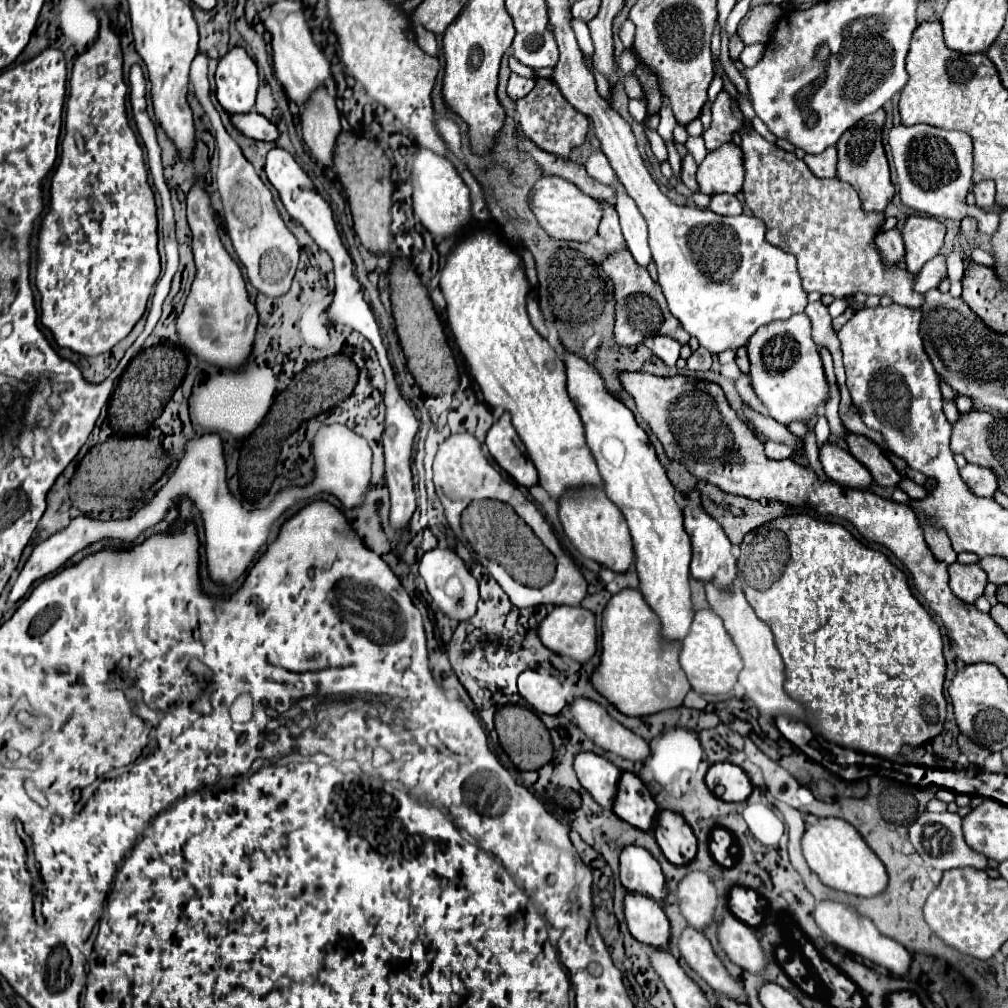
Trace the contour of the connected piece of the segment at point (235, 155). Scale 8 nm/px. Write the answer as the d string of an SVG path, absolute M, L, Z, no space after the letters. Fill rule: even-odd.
M197 54L193 64L191 64L191 82L195 88L195 96L199 100L199 104L203 106L205 114L209 116L213 128L215 128L215 140L217 140L217 148L219 148L219 166L217 166L217 188L221 194L221 202L223 202L223 214L225 214L225 226L227 226L227 234L233 242L233 248L241 260L241 264L247 270L249 282L261 290L263 294L269 294L269 297L279 297L279 294L285 294L291 286L293 274L297 270L297 262L299 262L299 246L297 240L291 232L285 234L287 226L281 220L278 209L273 200L272 193L269 192L268 186L261 182L261 178L257 176L255 168L247 162L247 158L243 156L241 148L237 146L237 142L227 134L225 126L221 124L219 112L215 110L211 98L209 98L209 78L207 78L207 62L209 58L205 54ZM269 250L279 250L283 252L285 258L291 258L291 268L281 276L281 278L271 278L269 274L261 272L263 266L263 258Z

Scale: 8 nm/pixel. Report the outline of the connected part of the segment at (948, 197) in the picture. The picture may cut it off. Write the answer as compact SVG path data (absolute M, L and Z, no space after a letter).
M895 124L889 132L889 146L897 168L901 202L917 212L925 212L931 218L961 220L965 216L975 218L979 232L992 235L999 226L997 212L985 212L975 206L967 206L966 196L973 185L973 156L971 138L959 130L941 130L929 124L903 126Z

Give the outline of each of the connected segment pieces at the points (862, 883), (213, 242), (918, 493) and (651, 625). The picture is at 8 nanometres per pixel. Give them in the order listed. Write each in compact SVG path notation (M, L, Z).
M819 818L813 826L805 828L801 848L809 868L819 876L825 886L855 896L877 896L877 892L885 890L885 866L881 864L881 860L877 860L875 852L863 842L861 834L857 834L857 830L845 820Z
M195 178L191 192L187 194L187 220L193 232L193 254L197 264L197 276L191 284L183 312L177 318L179 344L185 350L197 354L197 358L207 364L237 370L247 362L251 354L251 344L255 338L259 316L255 306L249 302L245 280L241 276L239 266L227 254L227 250L219 240L215 210L199 178Z
M903 478L901 484L897 484L897 488L901 488L901 490L903 490L909 498L913 498L913 500L921 500L921 498L927 496L927 492L925 492L921 486L917 486L915 482L911 482L909 478Z
M621 590L611 596L603 610L601 662L589 676L589 682L621 714L631 718L677 708L691 690L679 666L679 650L679 644L661 644L661 636L657 636L657 616L653 616L645 600L641 600L641 592Z

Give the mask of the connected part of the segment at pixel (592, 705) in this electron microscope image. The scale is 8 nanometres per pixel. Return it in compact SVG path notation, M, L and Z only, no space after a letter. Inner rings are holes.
M577 698L571 706L571 714L577 726L595 746L633 762L645 760L651 754L649 744L641 736L615 722L601 704L587 698Z

